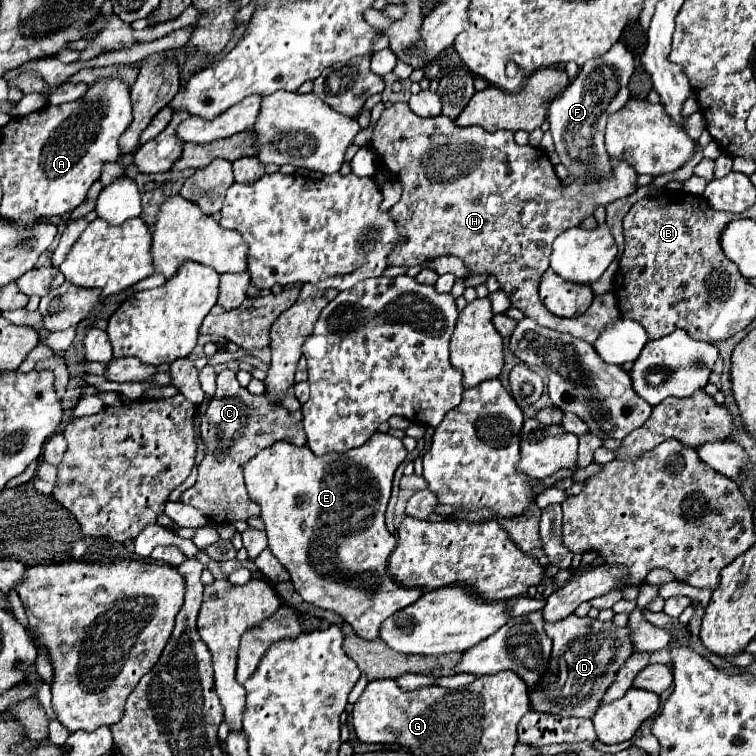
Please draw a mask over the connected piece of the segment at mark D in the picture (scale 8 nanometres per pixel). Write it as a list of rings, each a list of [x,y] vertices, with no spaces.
[[[571,614],[561,622],[545,622],[545,632],[553,640],[553,652],[539,684],[531,690],[529,700],[535,712],[593,718],[603,692],[615,680],[615,672],[623,660],[633,654],[631,628],[617,628],[613,622],[599,622],[593,618],[579,618]]]

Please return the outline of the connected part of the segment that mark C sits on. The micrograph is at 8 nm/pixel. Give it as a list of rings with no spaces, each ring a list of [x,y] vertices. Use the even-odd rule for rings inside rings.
[[[223,370],[217,376],[217,394],[201,420],[201,436],[207,444],[207,456],[199,464],[197,482],[183,492],[181,502],[199,508],[217,524],[259,516],[259,504],[247,496],[243,482],[243,466],[247,460],[279,440],[287,440],[295,446],[307,444],[301,410],[289,412],[281,404],[269,402],[265,396],[253,396],[247,388],[239,386],[233,370]]]

